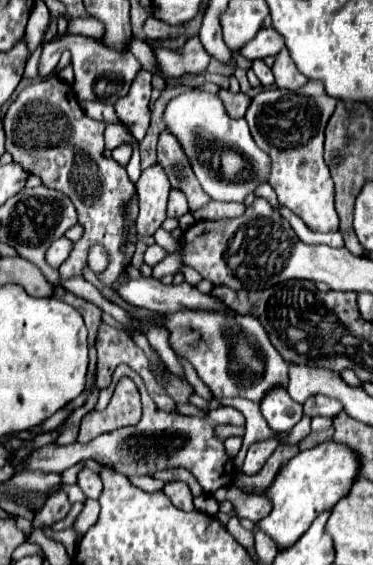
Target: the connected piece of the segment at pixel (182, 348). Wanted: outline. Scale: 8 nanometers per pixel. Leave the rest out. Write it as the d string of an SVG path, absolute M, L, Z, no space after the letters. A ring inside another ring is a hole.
M176 312L162 322L170 330L170 344L198 370L216 398L248 398L260 402L268 386L286 386L286 362L270 344L268 334L252 316L220 316L220 312Z

